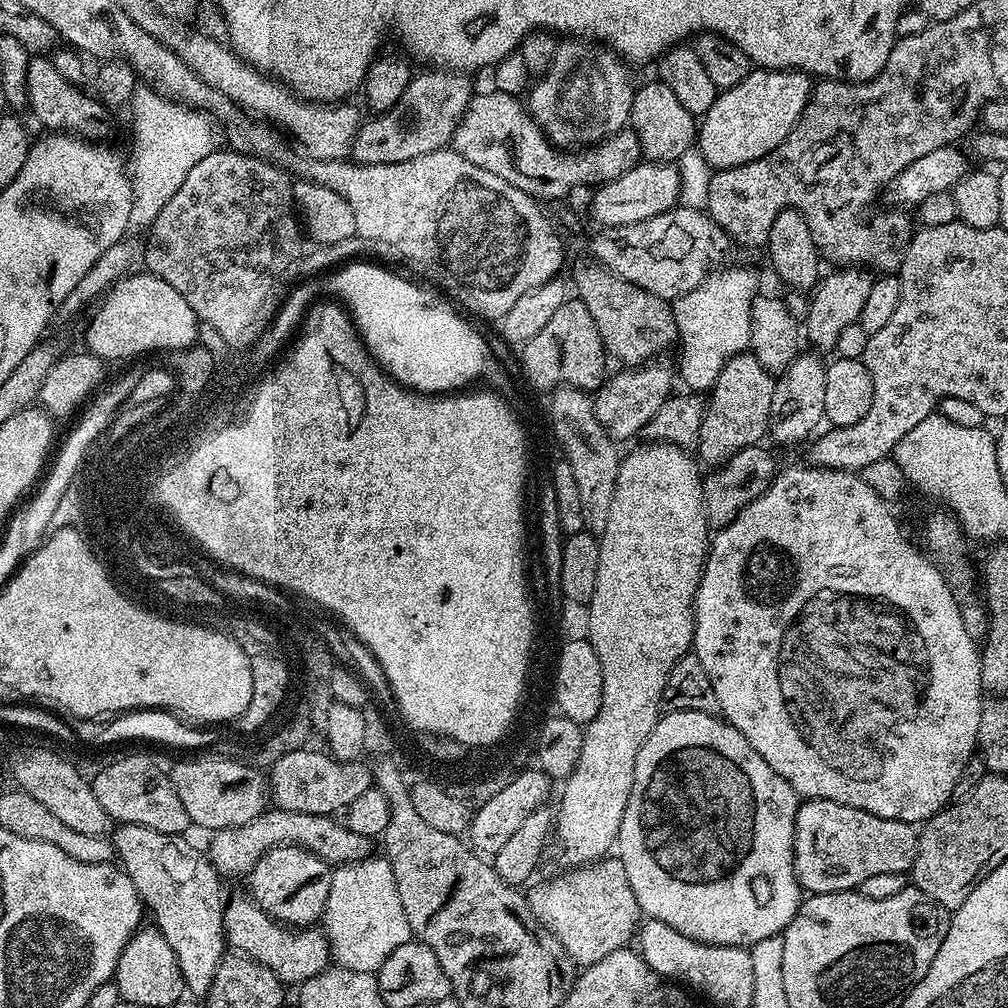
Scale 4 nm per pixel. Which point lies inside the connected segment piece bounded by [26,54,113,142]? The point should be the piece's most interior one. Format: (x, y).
(59, 106)

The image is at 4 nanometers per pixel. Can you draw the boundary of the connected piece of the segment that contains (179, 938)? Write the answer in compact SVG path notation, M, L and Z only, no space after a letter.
M122 824L111 833L110 839L118 857L119 867L128 875L130 882L144 902L144 907L153 916L155 928L170 942L170 950L174 950L174 958L178 958L178 966L182 970L182 978L187 995L192 998L207 997L210 986L214 982L214 974L221 960L226 955L224 939L225 897L220 897L222 877L216 867L196 848L187 844L187 839L158 834L158 830L150 830L146 826Z

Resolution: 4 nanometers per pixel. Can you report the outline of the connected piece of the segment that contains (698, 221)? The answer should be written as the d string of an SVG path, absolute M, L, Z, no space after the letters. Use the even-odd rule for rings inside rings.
M677 206L668 212L658 214L654 218L646 218L646 222L634 222L630 226L601 227L598 234L600 240L595 239L596 252L603 256L616 271L620 272L622 279L628 276L626 282L642 285L642 290L654 294L658 298L673 302L688 291L694 290L703 282L706 274L710 273L721 263L724 251L730 245L729 237L724 235L712 221L707 211L699 208L685 208Z

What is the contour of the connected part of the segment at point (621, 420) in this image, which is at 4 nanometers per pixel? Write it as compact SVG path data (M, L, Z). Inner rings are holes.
M649 362L643 366L632 366L629 367L627 370L620 370L624 372L616 372L607 377L604 381L604 385L601 388L596 389L594 393L594 403L596 406L596 417L598 418L598 422L602 422L602 426L606 429L608 429L609 436L612 437L613 440L617 442L623 442L623 440L628 440L631 438L631 436L637 436L639 437L641 433L643 433L643 430L645 426L647 426L651 420L654 418L654 414L658 414L658 406L662 406L662 402L666 402L669 398L669 396L673 395L674 388L672 388L672 376L674 380L674 372L672 369L672 372L668 368L663 368L662 365L660 365L660 362Z

